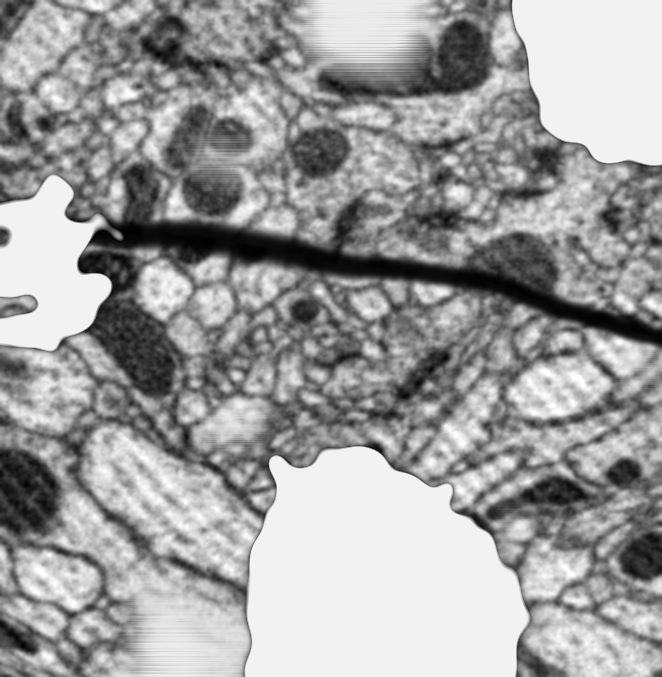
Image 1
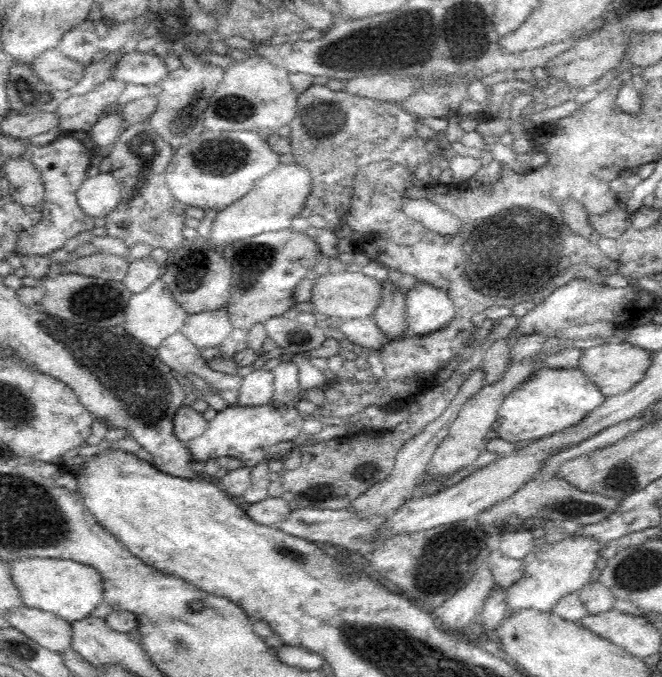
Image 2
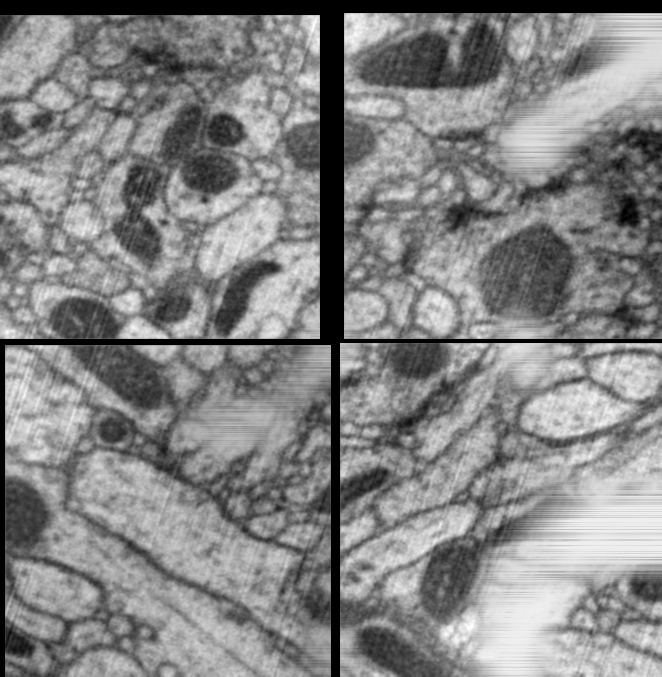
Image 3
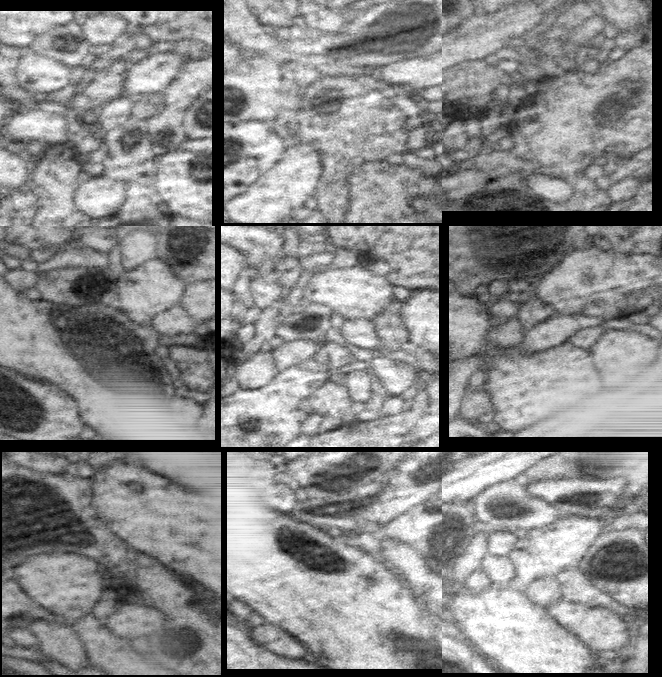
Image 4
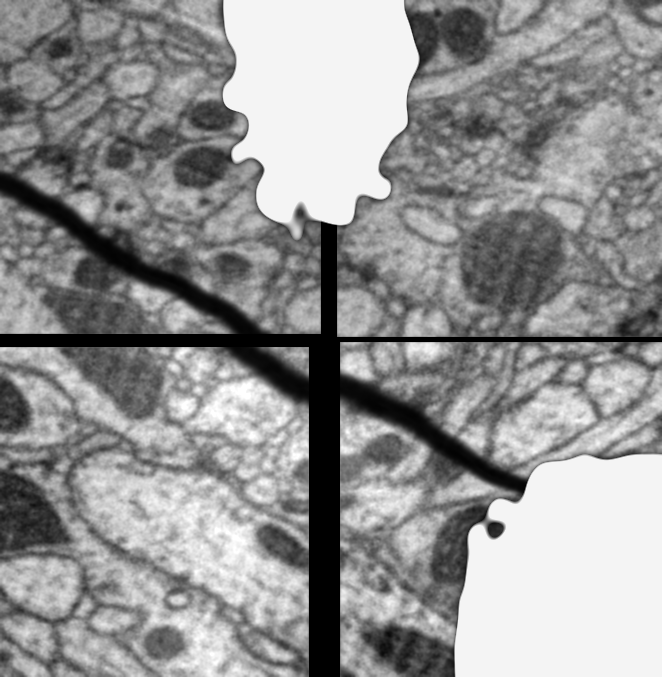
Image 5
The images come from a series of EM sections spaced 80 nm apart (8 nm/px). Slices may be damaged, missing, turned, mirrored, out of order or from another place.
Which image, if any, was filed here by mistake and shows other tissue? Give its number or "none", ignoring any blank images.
none

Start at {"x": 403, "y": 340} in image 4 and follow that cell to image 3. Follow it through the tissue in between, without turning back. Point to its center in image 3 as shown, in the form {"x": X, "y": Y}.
{"x": 400, "y": 296}

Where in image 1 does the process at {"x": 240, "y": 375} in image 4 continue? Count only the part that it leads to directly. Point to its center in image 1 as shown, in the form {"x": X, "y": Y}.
{"x": 260, "y": 381}

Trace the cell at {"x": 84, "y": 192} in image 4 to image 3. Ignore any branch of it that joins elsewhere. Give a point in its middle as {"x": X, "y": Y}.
{"x": 82, "y": 222}

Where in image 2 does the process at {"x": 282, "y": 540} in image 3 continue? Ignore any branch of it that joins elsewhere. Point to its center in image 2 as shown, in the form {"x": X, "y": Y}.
{"x": 325, "y": 527}

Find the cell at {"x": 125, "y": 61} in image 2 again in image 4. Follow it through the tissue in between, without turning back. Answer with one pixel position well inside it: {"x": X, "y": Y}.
{"x": 152, "y": 74}

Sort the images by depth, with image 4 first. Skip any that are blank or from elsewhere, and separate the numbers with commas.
4, 5, 2, 1, 3

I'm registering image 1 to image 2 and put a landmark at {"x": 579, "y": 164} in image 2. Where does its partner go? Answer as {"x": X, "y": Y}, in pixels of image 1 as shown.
{"x": 574, "y": 186}

